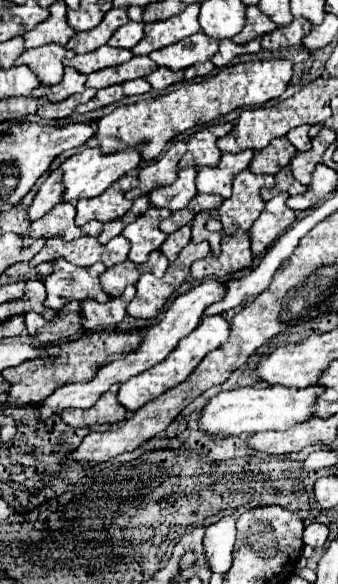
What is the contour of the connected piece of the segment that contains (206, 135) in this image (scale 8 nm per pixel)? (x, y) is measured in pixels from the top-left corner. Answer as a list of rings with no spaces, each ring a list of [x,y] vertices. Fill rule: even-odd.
[[[219,123],[219,125],[209,125],[201,131],[197,131],[189,143],[187,143],[187,153],[181,157],[179,167],[213,167],[221,159],[221,151],[217,149],[217,139],[225,137],[233,129],[231,123]]]

